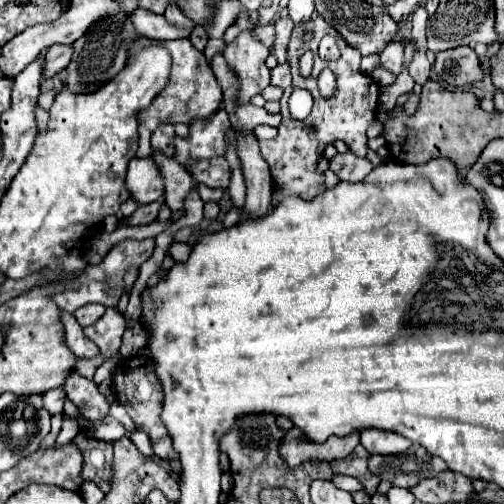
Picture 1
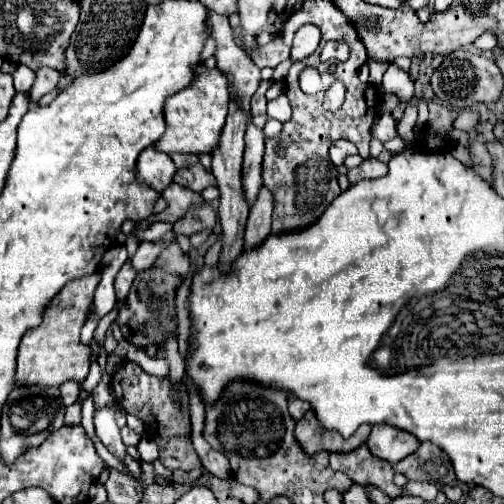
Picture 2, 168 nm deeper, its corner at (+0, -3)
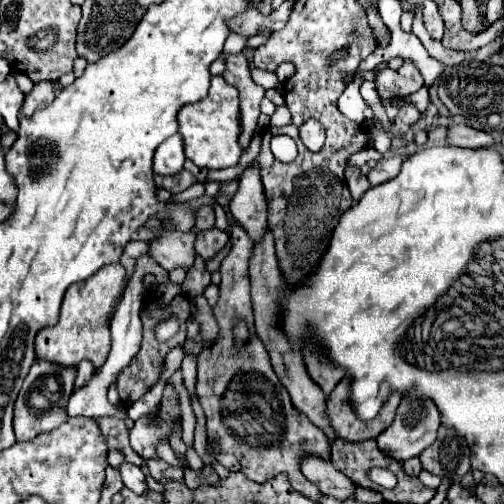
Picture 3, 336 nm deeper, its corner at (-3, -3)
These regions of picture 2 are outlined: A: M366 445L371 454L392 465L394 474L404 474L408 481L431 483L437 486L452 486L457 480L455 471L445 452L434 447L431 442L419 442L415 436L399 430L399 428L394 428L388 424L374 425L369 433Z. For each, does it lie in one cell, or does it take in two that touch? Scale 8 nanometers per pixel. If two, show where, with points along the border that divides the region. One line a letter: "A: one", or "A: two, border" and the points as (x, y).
A: two, border (421, 442), (415, 451), (412, 451), (392, 465)

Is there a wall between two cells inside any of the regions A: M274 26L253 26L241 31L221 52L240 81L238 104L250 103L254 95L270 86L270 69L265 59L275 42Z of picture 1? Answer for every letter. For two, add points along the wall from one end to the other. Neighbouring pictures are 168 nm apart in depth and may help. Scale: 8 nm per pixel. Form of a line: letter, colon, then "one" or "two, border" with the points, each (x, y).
A: two, border (253, 27), (253, 34), (267, 47), (271, 48)

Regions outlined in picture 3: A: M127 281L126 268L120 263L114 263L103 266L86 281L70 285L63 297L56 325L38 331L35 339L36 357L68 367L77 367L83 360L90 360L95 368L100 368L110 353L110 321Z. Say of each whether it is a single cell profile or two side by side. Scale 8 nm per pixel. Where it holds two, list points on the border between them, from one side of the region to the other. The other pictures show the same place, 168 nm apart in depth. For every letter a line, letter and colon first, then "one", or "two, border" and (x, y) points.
A: one

